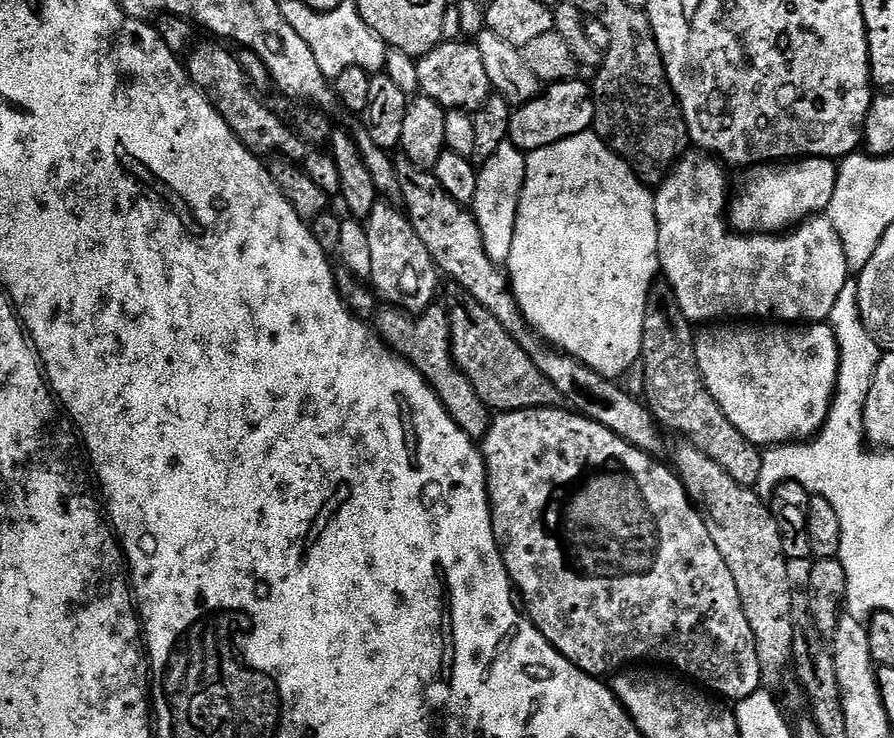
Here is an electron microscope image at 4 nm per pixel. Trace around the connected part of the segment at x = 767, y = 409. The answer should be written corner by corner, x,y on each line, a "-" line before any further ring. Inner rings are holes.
716,322
711,326
695,333
696,357
698,358
698,370
702,374
704,384
708,387
708,393
718,402
720,409
726,414
726,418
736,429
743,434
750,443
757,446
779,446
793,442
803,442
819,432
824,425
824,419
828,411
832,409
832,398
836,394
836,379
840,369
840,347
836,341
836,332
828,322
804,322
799,326
793,326
788,322

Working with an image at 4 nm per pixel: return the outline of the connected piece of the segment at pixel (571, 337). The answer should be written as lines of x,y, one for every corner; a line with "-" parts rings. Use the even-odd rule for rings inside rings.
589,130
578,133
577,136
566,137
556,144
548,145
526,156
528,165
524,175
524,189
520,195
520,205
514,226
514,246
510,246
510,258
506,265
507,275
510,277
512,293
516,295
516,305
524,313
529,325
553,349
573,356
575,360
592,368
599,376
620,378
624,371
640,360
640,347
642,346
642,326
646,318
646,302
653,284
660,272
660,255
658,254
658,218
656,217
656,198
651,187
640,180
635,170
619,156
595,131

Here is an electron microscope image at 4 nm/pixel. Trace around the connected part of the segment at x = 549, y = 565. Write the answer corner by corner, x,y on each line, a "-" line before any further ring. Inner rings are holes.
564,406
526,408
493,415
482,441
482,455
484,468
488,471
488,503
492,505
496,545
500,548
508,577
512,579
515,591
524,595
524,604
528,607
527,619
570,663
578,665
589,676
604,678
604,675
607,677
617,671
616,664
632,666
635,660
653,660
656,664
677,668
681,677
693,676
701,680
709,693
717,692
712,694
725,696
720,697
725,701
741,699
740,664
758,665
756,639
750,622
746,622
746,610
742,610
742,598
738,598
734,574
730,574
730,566
726,566
722,554
718,554
718,546
714,546
714,538
710,538
708,523
694,507
684,483
671,467
663,468
656,461
659,459
628,444
621,436
615,436
596,420
589,420
587,416

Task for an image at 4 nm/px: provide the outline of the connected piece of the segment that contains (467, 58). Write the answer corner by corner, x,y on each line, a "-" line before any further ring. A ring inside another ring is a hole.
441,42
425,56
419,57
417,63
419,91
438,102
445,110
475,110
486,102
493,91
490,78
486,78
486,66
482,54
472,42
-
466,43
466,44
462,44

